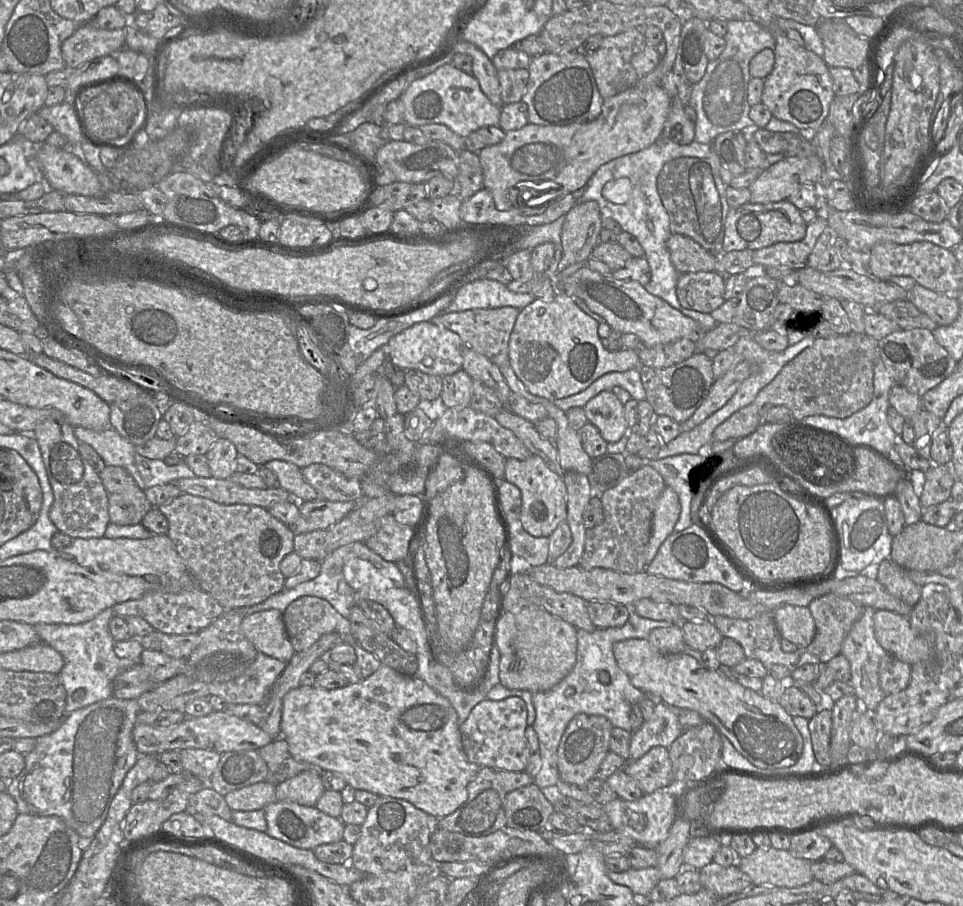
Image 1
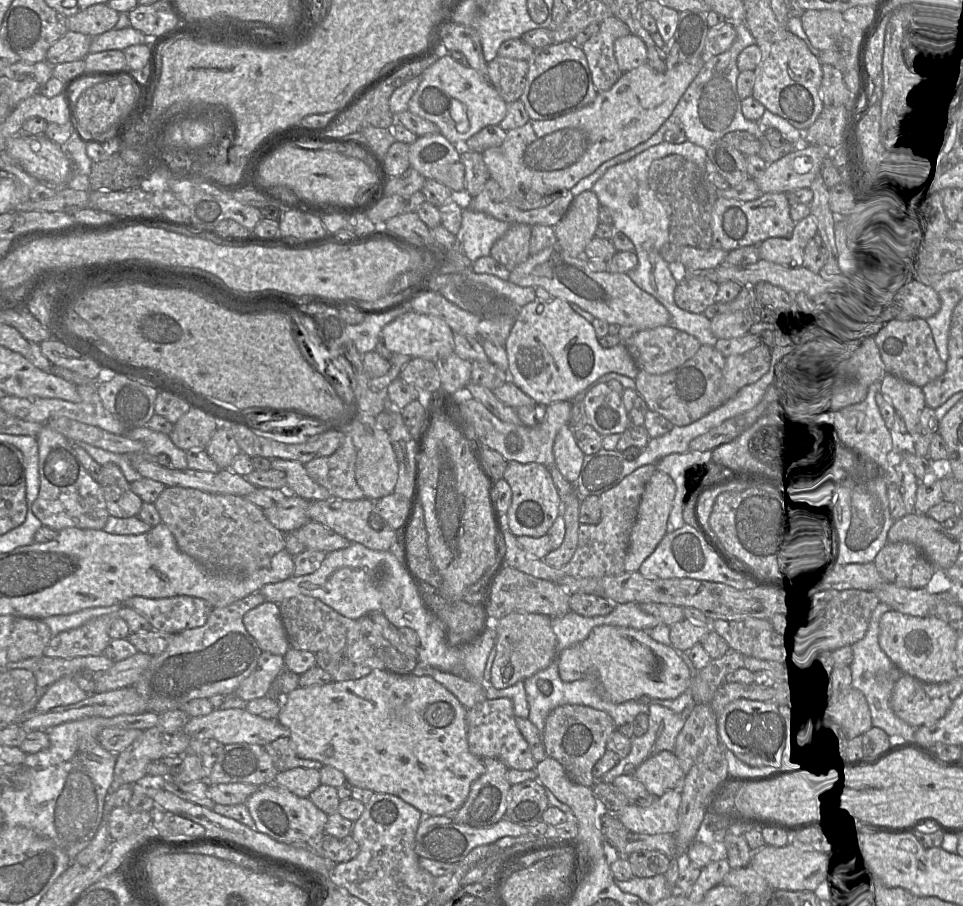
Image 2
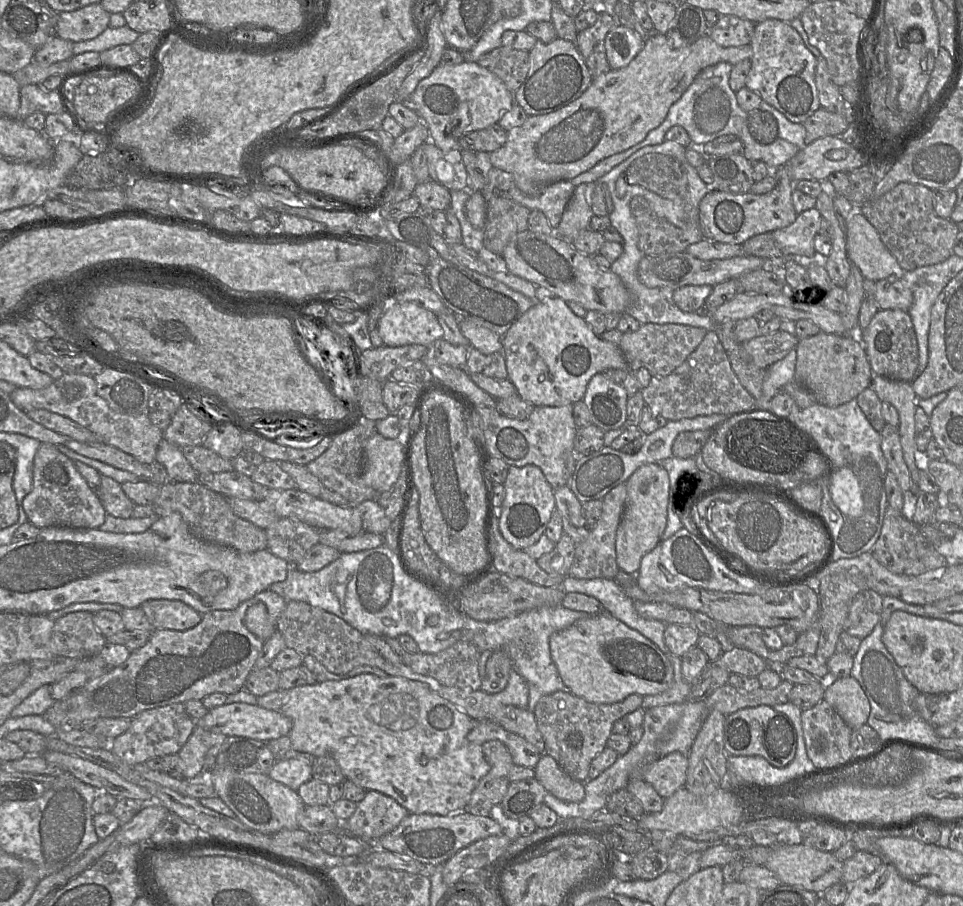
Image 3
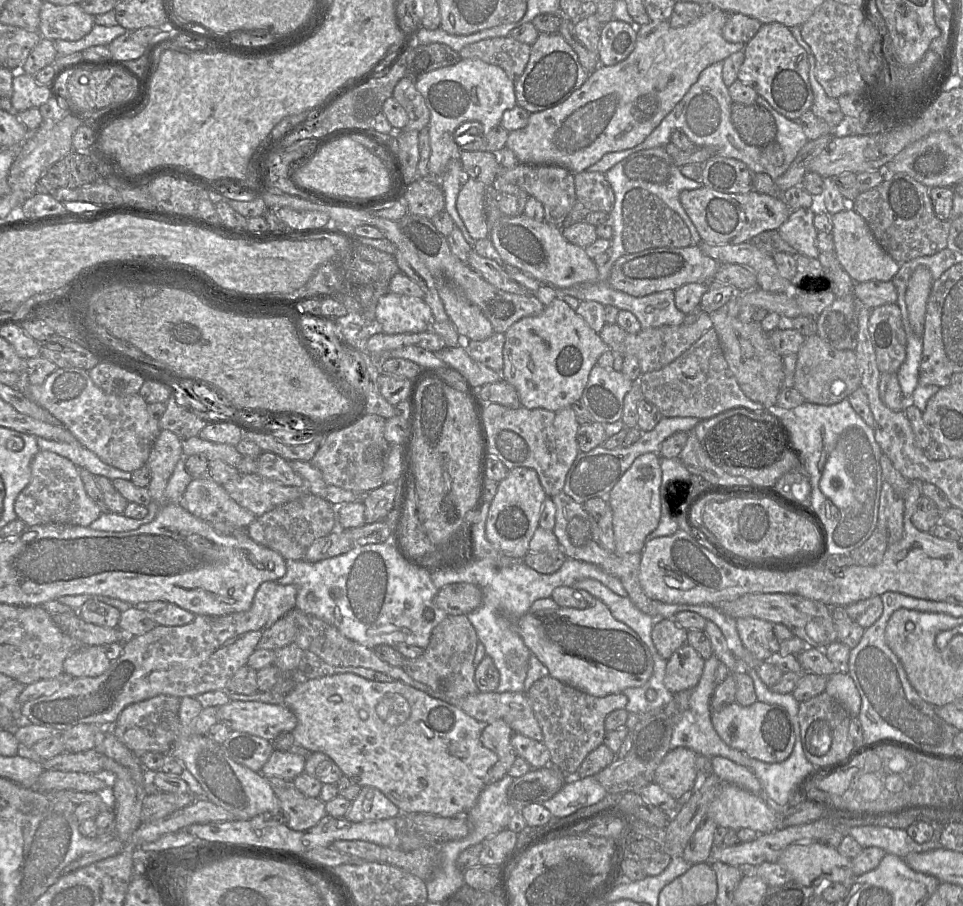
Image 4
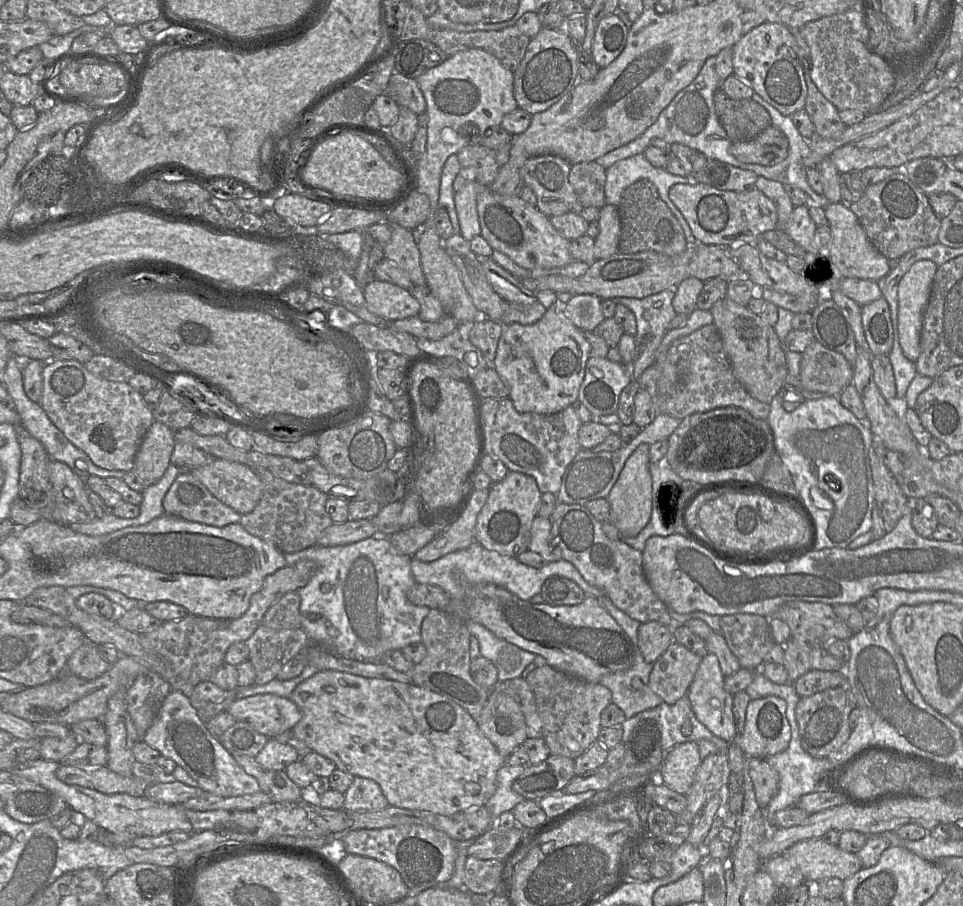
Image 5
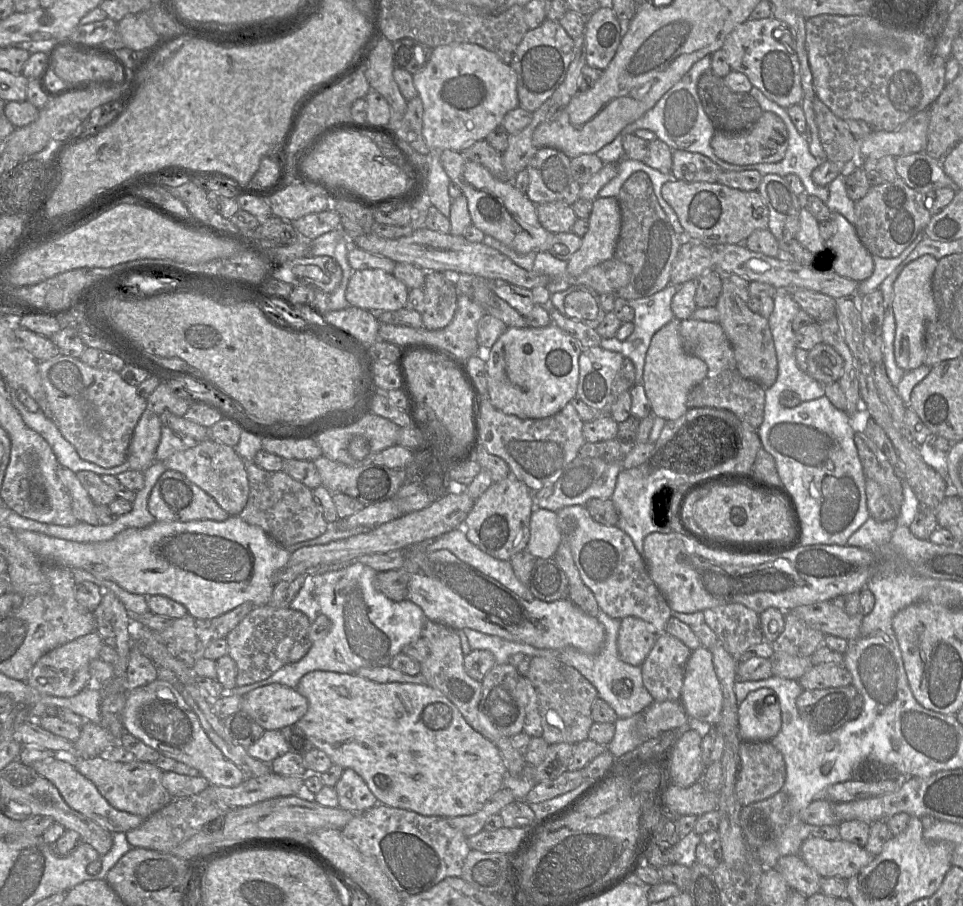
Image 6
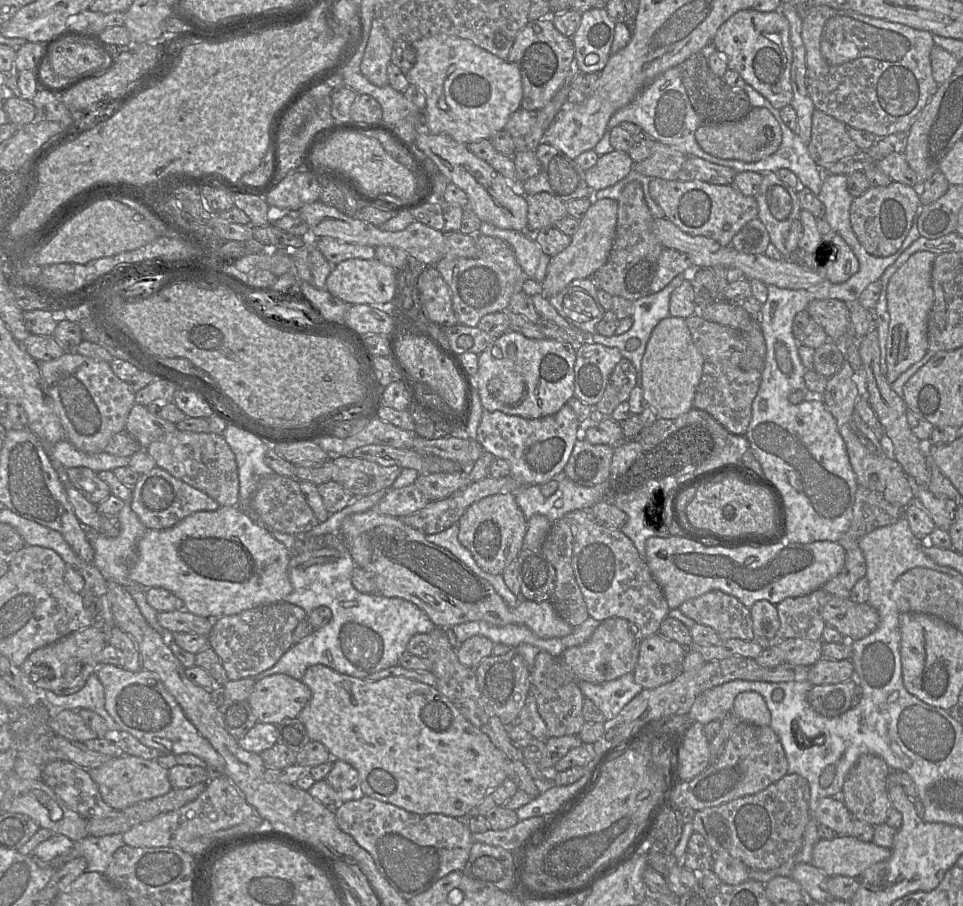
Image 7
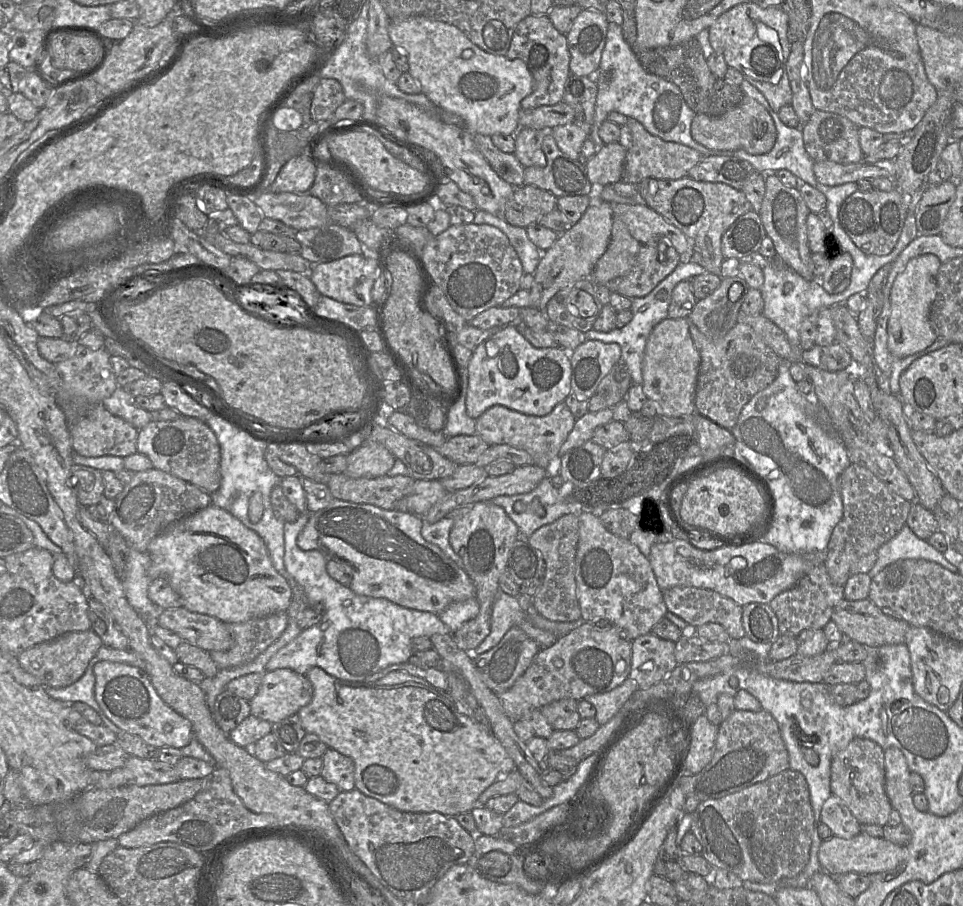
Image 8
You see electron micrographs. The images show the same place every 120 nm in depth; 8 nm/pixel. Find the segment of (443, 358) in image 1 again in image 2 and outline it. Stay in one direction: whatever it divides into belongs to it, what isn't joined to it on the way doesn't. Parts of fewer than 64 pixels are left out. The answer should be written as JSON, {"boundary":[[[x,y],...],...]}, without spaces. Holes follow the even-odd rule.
{"boundary":[[[406,312],[385,325],[380,338],[392,353],[409,355],[412,358],[424,358],[436,362],[454,352],[454,333],[440,318],[416,312]]]}

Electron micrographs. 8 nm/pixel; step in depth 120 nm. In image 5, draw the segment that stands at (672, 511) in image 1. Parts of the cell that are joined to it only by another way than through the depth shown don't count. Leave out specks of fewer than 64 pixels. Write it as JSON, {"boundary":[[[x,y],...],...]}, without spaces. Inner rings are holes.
{"boundary":[[[641,444],[627,459],[607,500],[610,505],[610,521],[622,538],[632,538],[648,524],[652,513],[652,478],[649,471],[649,444]]]}

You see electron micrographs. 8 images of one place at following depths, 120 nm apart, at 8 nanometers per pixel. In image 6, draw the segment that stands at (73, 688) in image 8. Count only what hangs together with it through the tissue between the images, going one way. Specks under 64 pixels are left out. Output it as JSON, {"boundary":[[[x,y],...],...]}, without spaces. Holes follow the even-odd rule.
{"boundary":[[[90,684],[79,694],[73,697],[57,697],[44,695],[41,697],[42,705],[54,705],[62,709],[68,709],[88,721],[101,725],[100,703],[102,693],[99,687]]]}

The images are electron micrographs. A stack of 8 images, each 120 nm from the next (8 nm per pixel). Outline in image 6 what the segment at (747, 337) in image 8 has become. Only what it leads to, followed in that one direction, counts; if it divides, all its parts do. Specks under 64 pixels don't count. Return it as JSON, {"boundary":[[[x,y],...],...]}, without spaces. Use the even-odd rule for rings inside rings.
{"boundary":[[[693,318],[682,320],[680,337],[684,350],[703,360],[708,367],[706,377],[688,395],[687,407],[725,409],[754,429],[758,429],[763,422],[765,389],[739,373],[732,346],[721,325]]]}

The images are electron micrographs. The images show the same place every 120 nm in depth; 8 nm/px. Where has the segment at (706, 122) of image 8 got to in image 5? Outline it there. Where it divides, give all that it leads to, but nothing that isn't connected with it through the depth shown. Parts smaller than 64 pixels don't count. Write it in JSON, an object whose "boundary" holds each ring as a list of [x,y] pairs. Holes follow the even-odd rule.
{"boundary":[[[773,124],[748,141],[732,142],[730,152],[739,161],[763,166],[774,166],[788,156],[789,140]]]}

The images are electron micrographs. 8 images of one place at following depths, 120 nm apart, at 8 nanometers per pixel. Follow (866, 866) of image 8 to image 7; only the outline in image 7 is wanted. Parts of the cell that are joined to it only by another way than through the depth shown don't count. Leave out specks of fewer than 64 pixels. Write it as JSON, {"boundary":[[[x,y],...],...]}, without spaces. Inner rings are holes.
{"boundary":[[[840,835],[832,839],[820,838],[813,847],[811,864],[828,877],[858,878],[872,865],[888,860],[891,854],[891,849],[873,842]]]}

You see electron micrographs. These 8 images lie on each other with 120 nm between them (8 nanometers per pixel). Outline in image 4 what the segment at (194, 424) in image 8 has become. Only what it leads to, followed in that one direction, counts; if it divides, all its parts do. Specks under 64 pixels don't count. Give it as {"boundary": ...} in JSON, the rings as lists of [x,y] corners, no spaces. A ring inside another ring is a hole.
{"boundary":[[[257,473],[239,475],[222,486],[233,500],[256,517],[307,492],[304,486],[284,486]]]}

